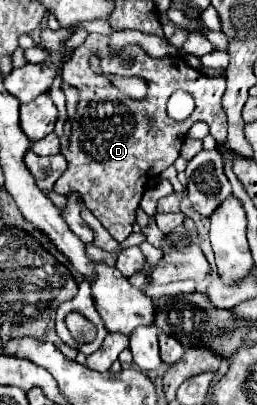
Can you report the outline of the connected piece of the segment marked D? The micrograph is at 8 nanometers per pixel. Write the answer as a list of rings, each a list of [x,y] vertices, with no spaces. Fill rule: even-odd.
[[[88,34],[88,38],[84,40],[84,44],[80,44],[72,56],[70,62],[64,64],[64,72],[62,72],[64,82],[80,88],[82,98],[78,102],[78,114],[76,120],[72,122],[72,136],[70,136],[70,148],[62,150],[64,158],[68,160],[68,168],[66,172],[58,178],[58,182],[54,184],[54,192],[58,194],[66,194],[66,192],[80,192],[84,196],[86,208],[104,224],[104,228],[118,240],[126,240],[132,234],[132,224],[134,224],[134,212],[140,204],[142,194],[146,192],[146,184],[152,176],[160,176],[166,168],[170,168],[176,158],[180,156],[180,146],[184,142],[184,134],[190,130],[190,126],[196,120],[202,122],[214,122],[214,138],[218,142],[226,140],[226,112],[222,112],[222,94],[226,90],[226,80],[224,78],[208,78],[204,74],[200,74],[198,70],[190,68],[182,58],[152,58],[146,56],[142,52],[140,46],[130,46],[126,50],[126,58],[118,58],[118,60],[110,60],[108,58],[108,42],[106,36],[102,34]],[[92,56],[100,56],[100,70],[102,74],[96,74],[90,66],[90,58]],[[108,74],[124,74],[124,76],[142,76],[148,82],[148,94],[144,100],[134,102],[130,98],[122,100],[122,94],[112,86],[112,82],[108,80]],[[176,90],[186,90],[192,92],[194,100],[196,100],[196,108],[192,112],[192,116],[188,120],[176,122],[166,114],[166,102],[170,98],[172,92]]]

